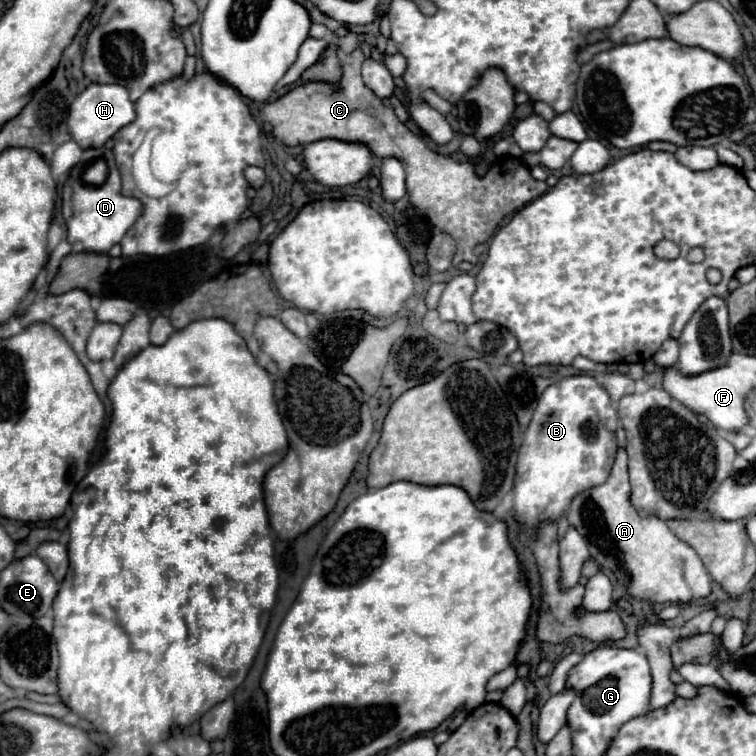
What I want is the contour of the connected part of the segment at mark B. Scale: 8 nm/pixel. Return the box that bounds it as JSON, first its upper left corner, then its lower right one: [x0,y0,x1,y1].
[514,374,618,526]

